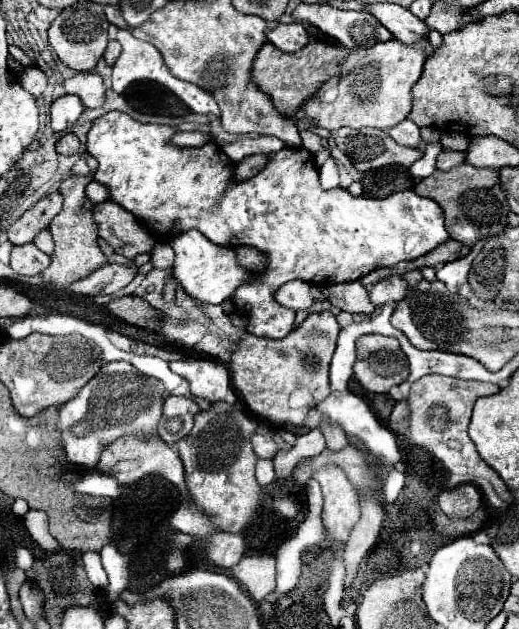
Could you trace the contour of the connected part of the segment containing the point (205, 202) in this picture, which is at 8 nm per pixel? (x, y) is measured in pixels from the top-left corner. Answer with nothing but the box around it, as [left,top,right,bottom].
[85,112,449,338]

